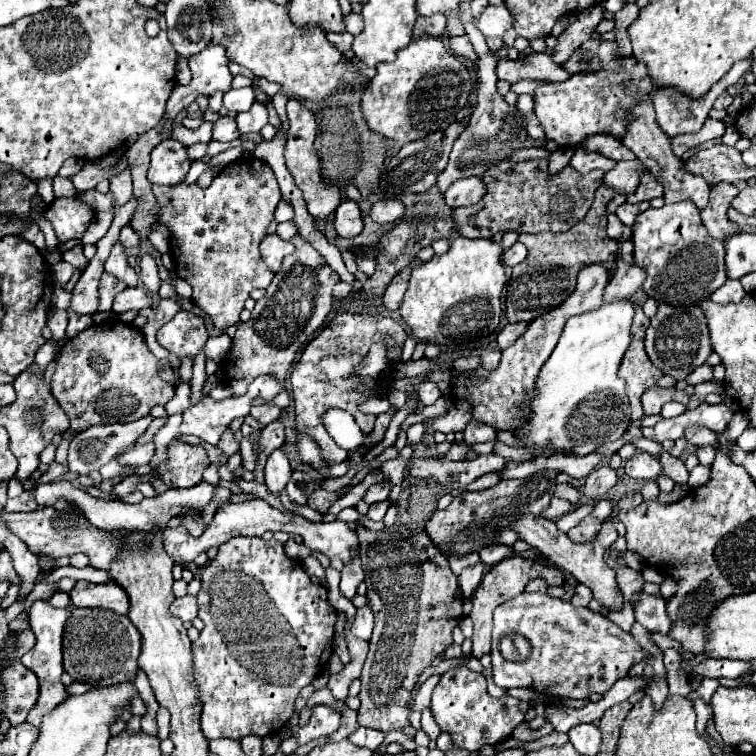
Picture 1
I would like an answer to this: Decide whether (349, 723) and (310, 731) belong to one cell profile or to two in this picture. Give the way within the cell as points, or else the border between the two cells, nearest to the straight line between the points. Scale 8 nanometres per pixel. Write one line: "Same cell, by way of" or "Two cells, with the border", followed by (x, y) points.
Two cells, with the border (329, 737), (333, 733), (335, 733), (335, 731), (339, 730), (342, 717), (341, 711), (344, 710), (344, 708), (346, 708)

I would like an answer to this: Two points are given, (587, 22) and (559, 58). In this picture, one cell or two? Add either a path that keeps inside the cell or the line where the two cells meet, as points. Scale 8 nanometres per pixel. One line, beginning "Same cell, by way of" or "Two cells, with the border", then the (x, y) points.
Same cell, by way of (568, 38), (560, 57)

